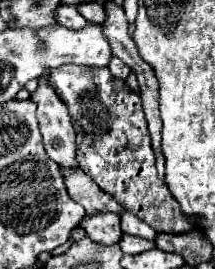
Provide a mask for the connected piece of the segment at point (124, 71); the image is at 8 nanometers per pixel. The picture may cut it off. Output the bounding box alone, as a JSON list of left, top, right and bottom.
[108,57,130,81]

